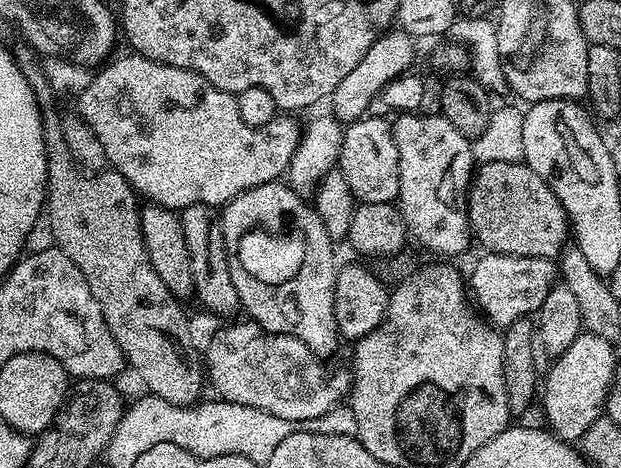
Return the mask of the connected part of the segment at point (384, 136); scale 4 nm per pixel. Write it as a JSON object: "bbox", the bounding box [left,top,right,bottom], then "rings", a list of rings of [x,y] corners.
{"bbox":[337,115,400,204],"rings":[[[374,115],[351,119],[345,125],[337,171],[344,174],[358,204],[393,204],[397,201],[400,190],[400,154],[396,150],[391,121],[386,121],[385,115]]]}

